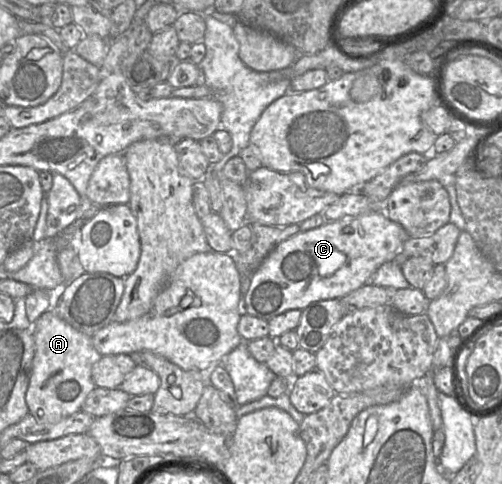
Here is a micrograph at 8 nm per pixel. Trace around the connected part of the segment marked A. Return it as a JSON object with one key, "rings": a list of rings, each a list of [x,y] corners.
{"rings":[[[52,309],[33,324],[35,353],[25,400],[29,413],[39,422],[57,423],[77,413],[88,394],[96,387],[91,376],[93,365],[102,355],[94,348],[92,336],[73,328]]]}

